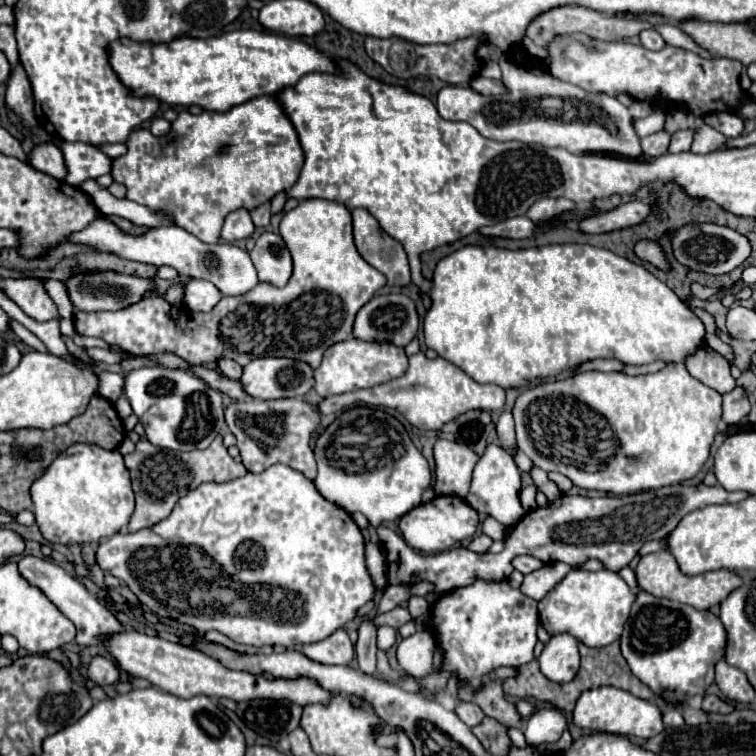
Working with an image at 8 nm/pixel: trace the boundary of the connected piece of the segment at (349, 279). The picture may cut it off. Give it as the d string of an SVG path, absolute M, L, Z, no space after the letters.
M304 199L296 209L288 211L280 221L280 235L292 255L294 273L284 287L274 287L268 283L258 283L244 295L238 297L222 297L218 305L210 313L194 313L182 309L178 319L168 319L170 303L162 297L148 297L138 305L130 305L120 311L104 311L104 313L74 313L74 325L80 335L100 337L108 345L114 345L126 353L136 357L148 353L170 351L178 357L186 359L192 365L206 365L216 361L218 357L228 357L238 361L242 367L248 365L254 357L288 357L308 363L312 369L320 365L322 353L338 341L344 341L352 335L352 325L358 309L366 305L372 295L386 285L386 277L368 265L352 239L352 215L350 211L334 201L326 199Z

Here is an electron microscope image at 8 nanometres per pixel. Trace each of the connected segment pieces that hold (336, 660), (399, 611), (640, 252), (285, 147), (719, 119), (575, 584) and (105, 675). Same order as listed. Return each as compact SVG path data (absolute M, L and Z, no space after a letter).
M338 629L324 641L304 645L302 653L318 663L348 665L354 659L354 645L352 645L348 633L344 629Z
M396 607L396 609L392 609L392 611L384 613L384 615L378 615L374 621L376 621L378 627L380 627L380 625L390 625L390 627L398 629L398 627L402 627L404 623L412 621L412 615L410 615L410 611L408 611L406 607Z
M640 241L640 243L636 243L636 249L634 251L636 251L636 255L640 259L646 259L646 261L650 261L652 265L656 265L660 269L666 269L668 267L668 261L666 261L662 249L654 241Z
M256 97L226 113L202 111L200 115L192 115L190 111L182 111L166 137L154 137L148 129L136 129L130 133L126 145L128 153L114 159L112 167L114 181L124 183L128 189L126 197L150 209L168 211L178 227L204 243L216 243L220 239L224 217L230 211L240 207L252 211L260 203L270 201L276 193L288 191L298 181L304 165L304 151L298 133L280 101L274 97Z
M712 113L704 117L704 123L720 131L726 139L738 137L744 129L744 121L736 113Z
M570 571L542 601L538 601L540 621L550 635L570 633L588 647L606 647L622 635L636 595L626 581L612 571Z
M94 657L94 659L90 661L86 673L88 673L88 677L90 677L96 685L100 685L100 687L112 685L112 683L116 683L118 677L120 677L120 671L118 671L116 663L114 663L112 659L108 659L108 657Z

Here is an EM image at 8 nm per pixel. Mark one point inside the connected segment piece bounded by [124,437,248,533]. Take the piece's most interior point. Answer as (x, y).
(160, 477)

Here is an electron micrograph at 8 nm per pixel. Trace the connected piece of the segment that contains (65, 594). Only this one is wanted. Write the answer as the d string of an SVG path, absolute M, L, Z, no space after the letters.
M26 555L18 561L18 569L20 569L20 577L24 577L30 585L36 585L36 589L40 589L76 625L78 633L74 637L74 643L98 645L104 635L112 635L122 629L120 621L110 613L110 609L106 609L80 581L76 581L72 575L68 575L62 567L58 567L46 559Z

